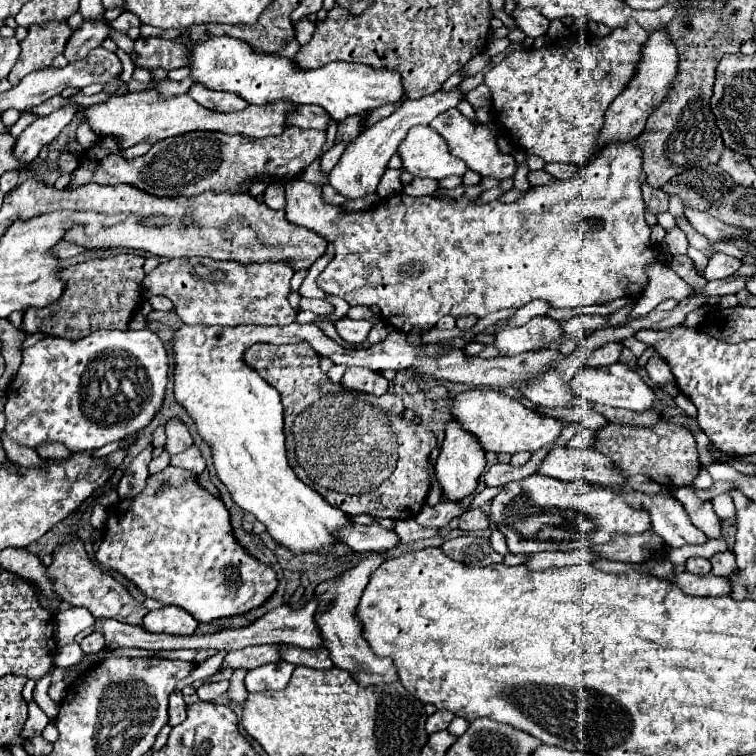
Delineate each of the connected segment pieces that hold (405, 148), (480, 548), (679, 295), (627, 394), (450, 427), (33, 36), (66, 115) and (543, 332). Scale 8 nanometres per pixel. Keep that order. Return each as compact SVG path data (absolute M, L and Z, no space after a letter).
M429 125L413 127L405 141L397 147L403 169L413 177L443 179L449 175L463 175L465 163L447 151L447 143Z
M463 535L457 539L449 539L443 543L443 553L453 561L461 561L471 567L485 567L491 563L501 563L503 555L493 551L487 537Z
M653 263L647 269L649 275L649 287L645 289L645 293L639 297L639 301L635 303L635 307L631 309L631 313L627 315L627 321L637 319L647 315L649 311L653 311L661 301L665 299L675 299L681 301L689 295L695 293L695 289L691 285L687 285L669 265L665 263Z
M613 363L609 367L591 367L585 365L577 371L577 375L571 379L569 387L573 389L573 393L577 397L589 399L593 403L603 403L603 405L611 405L611 407L621 407L621 409L631 409L631 411L645 411L651 409L651 405L655 403L655 393L651 387L645 385L645 381L637 375L637 371L631 371L627 365L623 363Z
M451 419L447 423L447 429L445 429L445 441L443 441L443 447L441 447L441 455L439 455L437 463L435 463L437 483L439 483L441 493L445 497L443 501L455 501L455 503L459 503L467 495L471 495L477 489L477 481L479 481L479 475L483 473L483 469L485 469L485 453Z
M49 21L37 27L29 27L29 35L21 41L21 55L9 73L9 81L17 85L27 73L45 69L51 61L65 51L65 43L73 35L67 21Z
M69 103L49 113L47 117L37 117L17 139L17 149L13 149L17 159L33 161L39 155L41 147L49 145L61 133L61 129L75 117L77 111L79 111L79 105Z
M537 317L525 323L523 327L497 327L495 347L503 355L519 355L525 351L533 351L541 345L547 345L563 335L559 321L549 317Z

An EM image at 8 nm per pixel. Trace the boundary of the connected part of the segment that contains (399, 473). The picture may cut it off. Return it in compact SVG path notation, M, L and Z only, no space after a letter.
M385 393L381 395L381 407L385 407L385 411L389 411L389 423L393 423L393 431L397 431L397 467L393 467L393 475L389 475L389 479L385 479L385 483L381 483L381 487L377 487L377 491L369 491L369 495L361 495L361 499L345 499L345 495L337 495L337 491L321 491L319 495L333 507L349 513L349 515L371 515L371 517L387 517L393 521L399 519L413 519L421 507L425 505L429 487L431 487L431 471L433 471L433 463L429 459L431 451L435 449L435 435L433 431L429 431L427 427L413 423L413 439L409 439L409 427L407 427L407 419L403 417L403 401L401 397L393 395L393 393Z

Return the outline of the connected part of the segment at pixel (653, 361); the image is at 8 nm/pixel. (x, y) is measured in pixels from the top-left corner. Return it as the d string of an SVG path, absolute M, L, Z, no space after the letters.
M653 355L647 363L647 375L653 383L665 383L665 381L673 381L673 373L669 371L669 365L665 363L665 359L661 359L659 355Z

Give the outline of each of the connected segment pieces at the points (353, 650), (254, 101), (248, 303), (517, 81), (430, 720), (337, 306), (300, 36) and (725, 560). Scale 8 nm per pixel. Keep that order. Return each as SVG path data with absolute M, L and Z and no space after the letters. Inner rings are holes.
M377 551L369 557L365 557L359 565L355 565L353 569L349 569L347 573L339 575L337 579L331 579L331 581L323 581L317 585L315 589L315 595L319 597L319 611L315 615L317 619L317 627L321 631L321 637L323 637L323 647L329 649L329 655L331 655L331 661L339 667L339 669L345 669L353 675L353 679L357 679L357 683L361 687L371 687L371 685L385 685L385 683L393 683L397 681L397 671L391 663L391 659L381 659L377 655L373 655L371 647L363 641L361 637L361 627L357 623L357 617L355 617L355 607L359 603L359 597L367 585L367 579L369 575L387 559L387 551ZM329 603L333 603L333 607L329 611L321 611L323 607L327 607Z
M183 37L189 43L191 55L191 75L215 91L229 91L241 95L251 105L265 105L279 99L293 101L297 105L319 105L335 121L343 121L353 115L367 115L373 109L399 103L405 99L405 87L397 71L373 69L359 63L329 63L315 71L299 69L291 59L277 55L253 53L253 49L241 39L233 37L211 37L203 43L195 43L189 37Z
M169 259L159 263L157 269L145 275L145 279L141 281L141 293L143 299L149 299L153 295L163 295L171 299L177 307L177 315L187 325L289 325L295 321L297 311L291 309L287 301L287 295L291 291L291 279L285 279L285 271L289 271L289 267L283 267L283 263L241 265L215 259Z
M635 21L627 27L627 29L613 29L609 35L605 37L597 37L591 43L581 43L581 45L573 45L573 47L563 47L563 45L551 45L551 47L543 47L543 49L525 49L525 51L515 51L511 55L507 55L499 65L495 65L487 75L485 75L485 85L491 89L491 97L493 97L493 115L495 121L511 135L511 139L523 147L527 153L543 157L547 163L587 163L591 159L591 149L593 143L597 139L597 131L601 129L603 123L603 115L609 107L609 103L629 85L629 81L633 79L635 73L635 65L641 59L641 49L645 47L649 39L649 33L645 29L641 29Z
M435 711L433 715L427 717L427 733L435 733L435 731L441 731L441 729L447 729L453 717L455 715L451 711Z
M326 294L326 300L334 306L334 313L326 315L326 318L320 319L326 320L328 323L341 319L350 308L349 304L339 297Z
M299 19L299 21L293 23L293 29L295 29L295 39L299 41L299 45L303 45L305 41L311 39L311 35L315 31L315 25L309 19Z
M725 551L725 553L717 553L713 555L711 559L711 573L713 575L719 575L719 577L729 577L733 573L733 567L735 567L735 559L733 559L733 553L731 551Z

